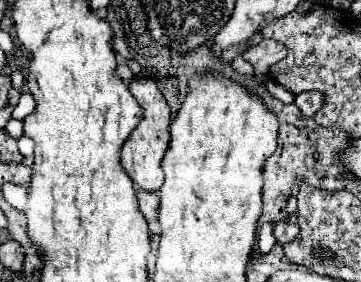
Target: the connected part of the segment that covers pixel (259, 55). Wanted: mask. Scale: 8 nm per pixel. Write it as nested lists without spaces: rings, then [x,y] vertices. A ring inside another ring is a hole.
[[[262,39],[260,45],[250,47],[246,53],[242,53],[242,57],[248,63],[252,63],[254,75],[264,81],[268,77],[268,67],[272,67],[274,63],[278,63],[286,57],[286,47],[280,41]]]

